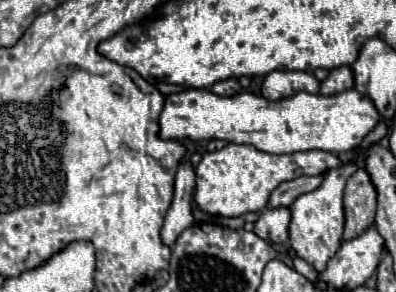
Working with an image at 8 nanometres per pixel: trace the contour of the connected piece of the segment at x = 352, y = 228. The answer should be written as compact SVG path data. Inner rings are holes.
M365 168L357 170L345 186L345 232L343 240L357 238L375 220L377 192Z

